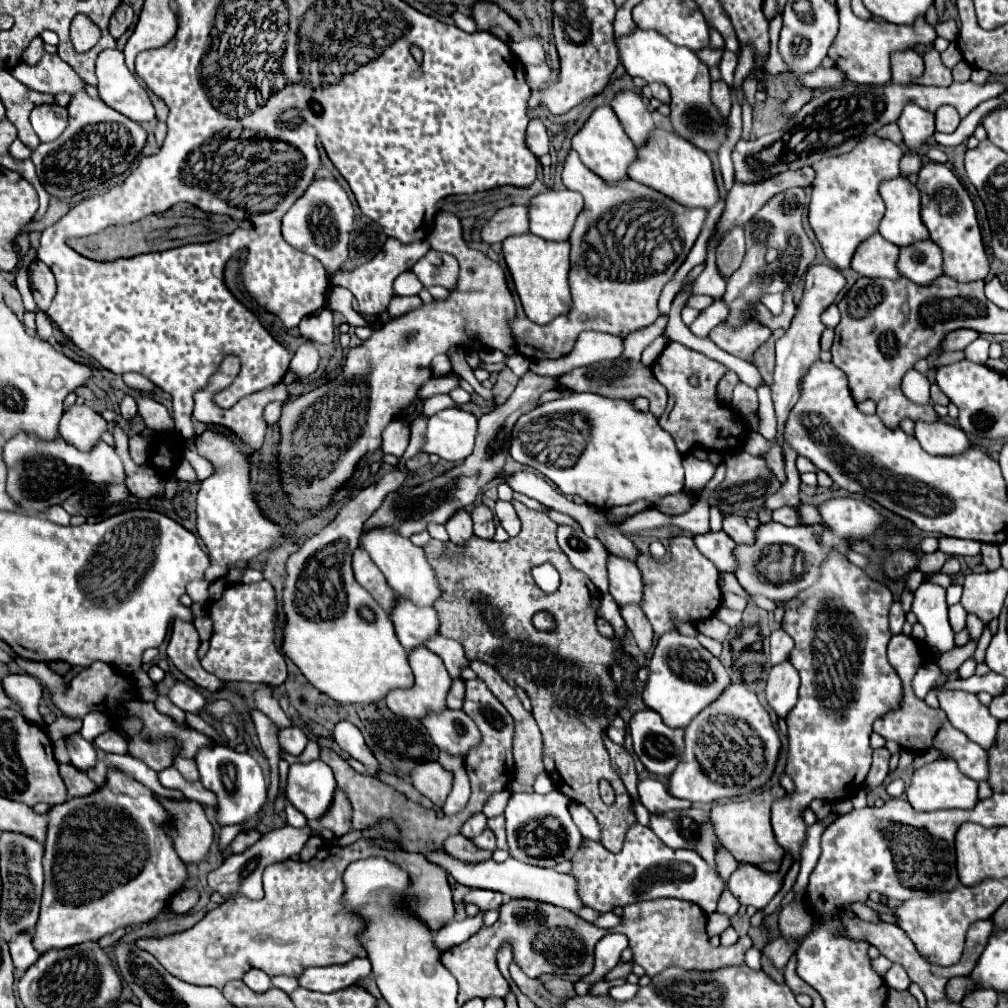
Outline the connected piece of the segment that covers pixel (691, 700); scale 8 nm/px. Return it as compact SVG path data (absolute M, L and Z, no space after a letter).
M674 630L658 638L648 670L650 676L642 690L642 700L650 710L658 712L670 728L686 728L688 722L708 706L708 702L714 702L730 682L728 672L716 656L712 656L696 638L682 636Z

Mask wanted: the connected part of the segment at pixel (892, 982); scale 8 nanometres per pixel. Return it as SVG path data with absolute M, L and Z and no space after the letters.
M892 964L892 968L886 972L886 982L890 988L898 988L898 990L908 990L908 986L912 984L912 980L908 978L906 970L900 964Z

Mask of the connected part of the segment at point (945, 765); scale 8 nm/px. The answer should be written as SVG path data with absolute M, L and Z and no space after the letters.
M940 758L936 762L930 762L930 764L918 768L912 774L906 794L908 794L908 802L912 804L912 808L920 810L920 812L932 812L932 810L942 810L942 808L968 810L968 808L976 806L976 802L978 802L978 784L972 778L964 776L952 758Z

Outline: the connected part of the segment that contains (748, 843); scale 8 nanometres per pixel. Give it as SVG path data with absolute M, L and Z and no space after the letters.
M772 786L770 790L754 794L752 798L742 802L716 804L710 810L710 822L714 826L714 834L734 856L744 854L748 862L756 862L756 858L784 858L784 850L780 850L780 846L776 844L770 826L770 806L774 800L782 798L784 794L786 790L782 790L782 786Z

